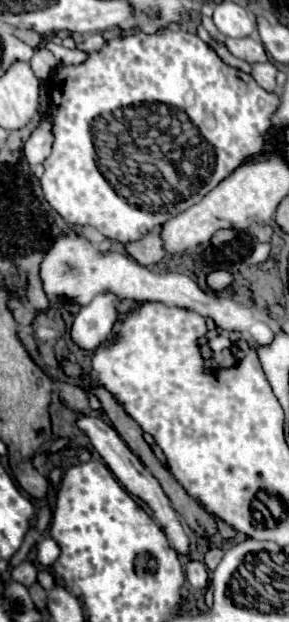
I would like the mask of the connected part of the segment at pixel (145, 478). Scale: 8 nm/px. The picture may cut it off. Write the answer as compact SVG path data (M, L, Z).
M81 416L77 420L77 426L91 438L91 444L93 448L101 454L101 458L105 460L105 464L113 470L115 478L125 486L125 490L137 498L141 498L143 502L147 502L147 506L151 508L155 520L159 522L159 526L163 526L163 532L167 536L167 540L171 542L171 546L185 558L189 558L191 554L191 540L189 540L189 534L185 532L185 526L181 522L181 518L177 516L177 512L173 510L169 498L165 496L161 484L155 480L155 476L143 466L143 462L129 450L129 446L121 440L121 436L113 430L113 426L109 426L107 422L103 422L101 418L95 418L95 416Z

